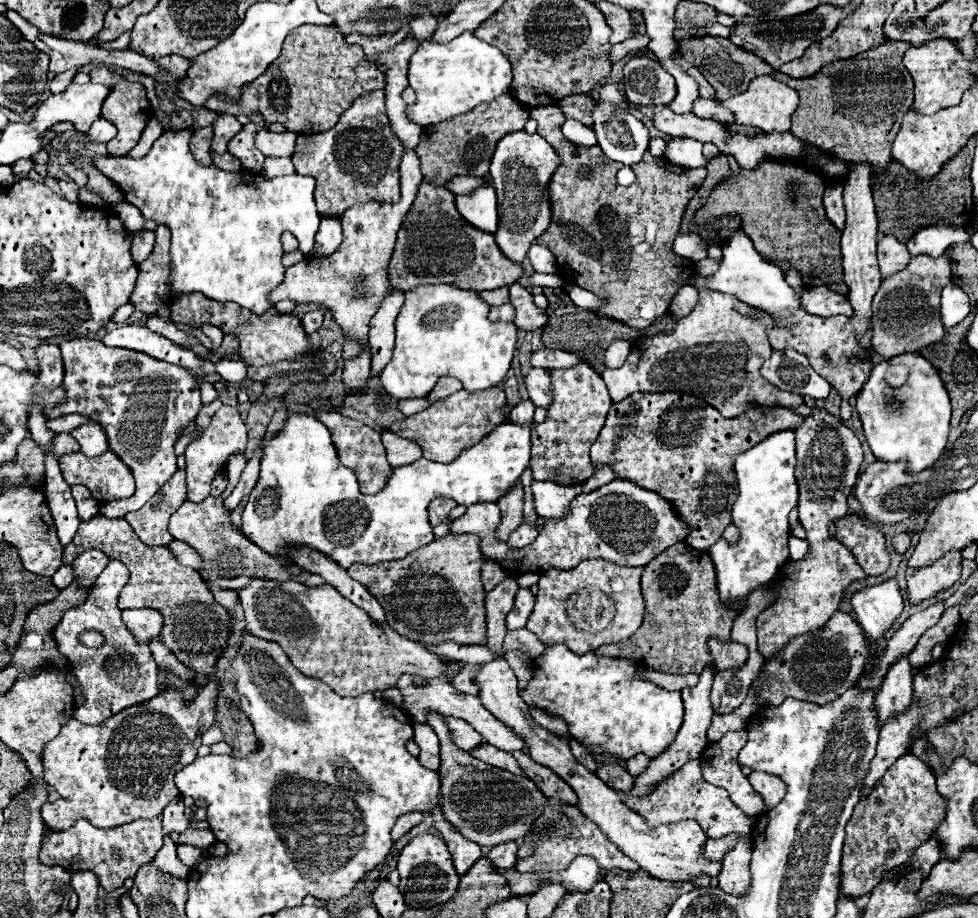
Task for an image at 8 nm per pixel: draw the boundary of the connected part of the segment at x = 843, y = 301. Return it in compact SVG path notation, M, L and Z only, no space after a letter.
M810 288L802 294L802 306L816 316L852 316L852 306L846 296L830 290L830 288Z

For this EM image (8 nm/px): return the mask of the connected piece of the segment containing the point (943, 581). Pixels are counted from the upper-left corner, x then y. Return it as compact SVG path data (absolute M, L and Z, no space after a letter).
M946 552L934 564L926 568L910 568L906 570L908 592L912 602L920 602L924 598L934 596L936 592L950 588L960 578L962 570L962 554L960 552Z

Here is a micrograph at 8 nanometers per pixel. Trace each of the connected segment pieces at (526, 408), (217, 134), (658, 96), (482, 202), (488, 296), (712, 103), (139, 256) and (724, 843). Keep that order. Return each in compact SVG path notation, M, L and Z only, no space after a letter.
M524 400L524 402L516 404L516 406L510 410L508 420L514 422L514 424L520 424L520 426L524 426L524 424L530 426L530 424L532 424L532 414L534 414L534 404L532 404L530 400Z
M216 114L212 128L214 128L212 150L218 152L218 154L224 154L228 142L242 130L242 124L232 114Z
M634 56L624 66L626 98L636 106L670 104L676 96L674 78L648 56Z
M488 184L470 196L456 196L456 208L464 220L482 230L486 230L486 204L496 204L496 192Z
M496 288L496 290L488 290L488 292L480 292L480 298L488 304L488 306L500 306L508 302L508 288Z
M698 98L692 104L692 112L698 118L712 118L712 120L718 120L718 122L724 122L724 124L732 124L734 122L734 118L730 116L730 112L726 112L726 108L722 108L716 100Z
M140 230L132 236L132 258L136 264L140 264L148 254L150 248L154 246L154 232L150 230Z
M734 834L720 840L707 840L703 854L708 860L722 860L722 852L726 852L730 844L734 844Z

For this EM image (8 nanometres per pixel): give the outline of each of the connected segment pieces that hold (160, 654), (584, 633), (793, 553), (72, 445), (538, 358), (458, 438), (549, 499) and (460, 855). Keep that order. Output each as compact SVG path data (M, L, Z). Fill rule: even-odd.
M160 636L152 638L150 650L158 666L170 668L178 678L196 680L200 684L198 698L194 698L190 704L182 704L180 692L174 688L166 688L158 694L158 698L152 698L138 706L130 706L96 726L86 726L76 718L70 718L62 726L60 734L54 740L50 740L42 750L44 780L50 788L58 792L58 800L42 806L42 820L52 832L64 832L80 818L90 820L98 828L114 828L138 818L154 818L162 814L164 806L170 800L180 796L174 784L174 774L184 764L190 764L196 758L196 750L200 746L200 734L214 724L214 688L218 684L214 684L214 678L208 678L204 682L204 678L200 680L194 672L186 670L184 664L178 662L176 656L166 648Z
M588 558L576 568L550 568L542 572L534 610L526 628L534 632L544 646L566 644L574 654L586 654L602 644L624 642L642 624L644 600L640 594L642 568L618 566L610 560Z
M790 538L790 558L802 558L806 554L806 540L800 540L800 538Z
M56 434L56 440L54 440L54 444L50 444L50 448L54 448L54 454L58 458L66 452L78 452L80 450L80 446L72 434Z
M542 348L538 352L532 352L532 358L530 358L530 364L534 368L544 368L544 370L566 368L566 366L572 366L578 362L582 362L582 358L576 358L576 356L562 352L562 350L550 350L550 348Z
M488 388L482 392L460 390L446 396L444 400L434 402L432 406L428 406L418 414L412 414L400 422L394 422L390 430L398 432L398 436L402 438L416 440L422 446L424 458L446 464L454 460L458 452L462 452L462 448L476 444L482 436L486 436L498 424L502 424L506 420L504 406L506 406L506 396L502 388Z
M532 480L531 489L536 512L542 518L564 516L570 500L582 492L581 485L562 486L552 481Z
M436 808L434 812L436 812L434 826L440 830L440 834L448 846L448 852L452 854L452 862L454 862L458 876L462 876L482 856L482 848L478 844L462 838L458 832L454 832L454 828L450 828L450 824L444 820L440 808Z

